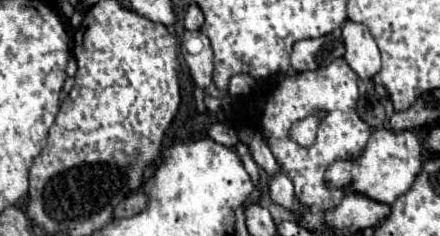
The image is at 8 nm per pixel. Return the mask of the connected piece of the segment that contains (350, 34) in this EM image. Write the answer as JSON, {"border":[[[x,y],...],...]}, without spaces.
{"border":[[[347,22],[343,26],[345,60],[361,80],[371,80],[381,70],[381,54],[377,42],[365,24]]]}

